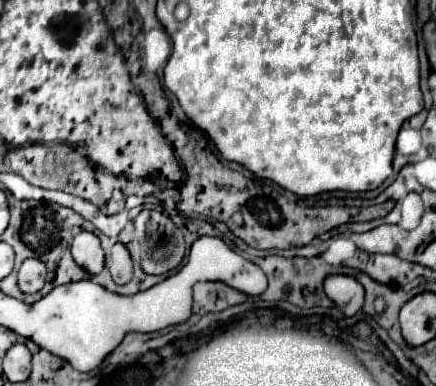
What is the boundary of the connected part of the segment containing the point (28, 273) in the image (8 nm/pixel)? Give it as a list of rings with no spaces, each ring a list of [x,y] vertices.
[[[27,258],[19,268],[19,288],[25,294],[35,294],[45,284],[45,266],[37,258]]]

